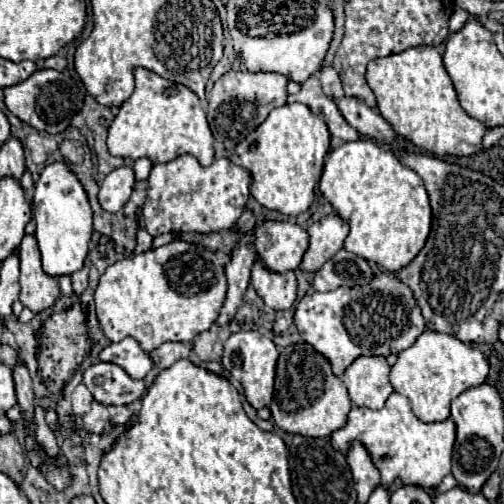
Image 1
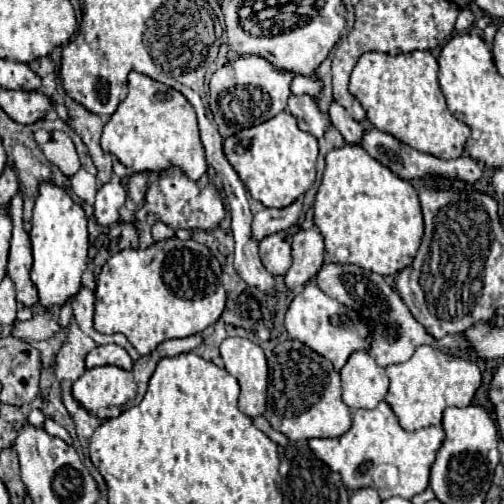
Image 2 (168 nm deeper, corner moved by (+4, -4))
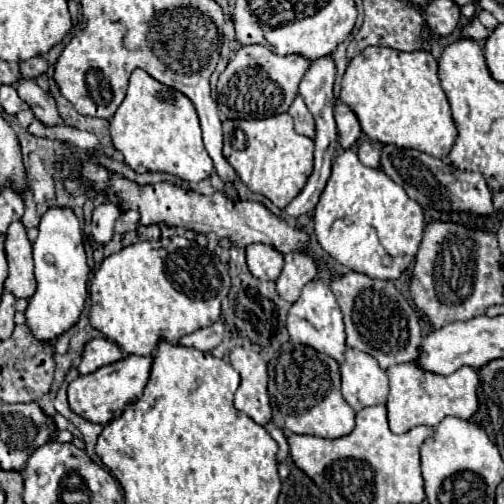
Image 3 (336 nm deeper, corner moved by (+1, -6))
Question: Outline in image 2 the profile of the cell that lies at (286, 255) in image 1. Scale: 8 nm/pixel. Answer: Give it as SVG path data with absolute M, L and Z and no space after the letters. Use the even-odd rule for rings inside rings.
M277 232L261 240L261 262L271 274L285 274L289 270L291 258L291 234Z

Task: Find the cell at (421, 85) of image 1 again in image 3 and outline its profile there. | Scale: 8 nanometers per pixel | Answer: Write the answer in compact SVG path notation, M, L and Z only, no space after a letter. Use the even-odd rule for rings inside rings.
M368 46L350 60L338 100L356 114L362 132L372 142L414 148L434 158L446 158L458 134L446 94L440 88L438 62L428 50L400 52Z

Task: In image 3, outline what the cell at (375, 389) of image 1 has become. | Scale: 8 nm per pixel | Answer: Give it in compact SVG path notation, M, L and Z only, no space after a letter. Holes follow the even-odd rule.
M346 348L344 362L340 364L340 374L342 396L356 412L366 406L386 404L388 376L370 354Z

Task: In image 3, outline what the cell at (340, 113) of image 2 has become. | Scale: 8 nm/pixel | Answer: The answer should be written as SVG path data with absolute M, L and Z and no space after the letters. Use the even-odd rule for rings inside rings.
M360 140L360 144L356 146L356 154L360 158L360 162L364 166L372 166L372 168L382 168L380 166L380 154L382 154L382 144L372 144L370 140Z

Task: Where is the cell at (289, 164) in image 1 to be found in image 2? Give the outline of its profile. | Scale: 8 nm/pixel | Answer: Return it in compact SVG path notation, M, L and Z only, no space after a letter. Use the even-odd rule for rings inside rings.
M281 112L259 126L227 138L223 150L241 182L247 186L251 198L267 208L287 208L315 182L315 162L319 154L317 138L299 130L297 120L289 112Z

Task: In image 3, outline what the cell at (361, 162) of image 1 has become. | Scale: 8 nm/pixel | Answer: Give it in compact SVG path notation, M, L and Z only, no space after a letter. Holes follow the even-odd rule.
M344 150L332 164L332 176L320 196L320 202L314 210L314 230L320 246L342 266L364 272L378 280L398 280L402 272L414 262L422 234L424 234L424 212L418 202L408 198L402 186L392 182L382 170L364 166L354 150Z

